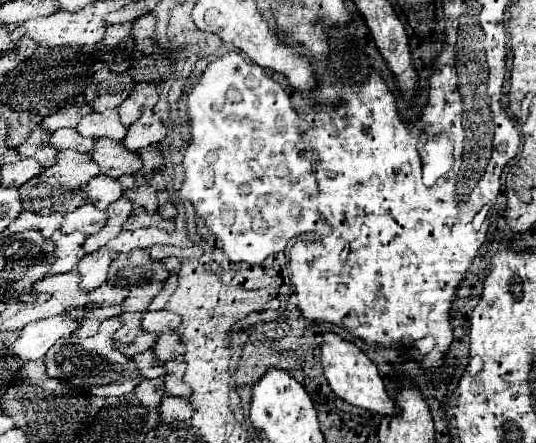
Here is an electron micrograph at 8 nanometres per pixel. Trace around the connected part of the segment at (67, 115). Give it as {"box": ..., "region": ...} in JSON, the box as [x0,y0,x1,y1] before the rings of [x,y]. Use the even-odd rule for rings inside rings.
{"box":[40,104,90,130],"region":[[[86,104],[82,106],[64,106],[60,108],[58,112],[46,116],[42,122],[40,122],[40,128],[42,130],[58,130],[58,128],[74,128],[74,124],[78,124],[78,120],[82,116],[86,116],[90,112],[90,108]]]}

